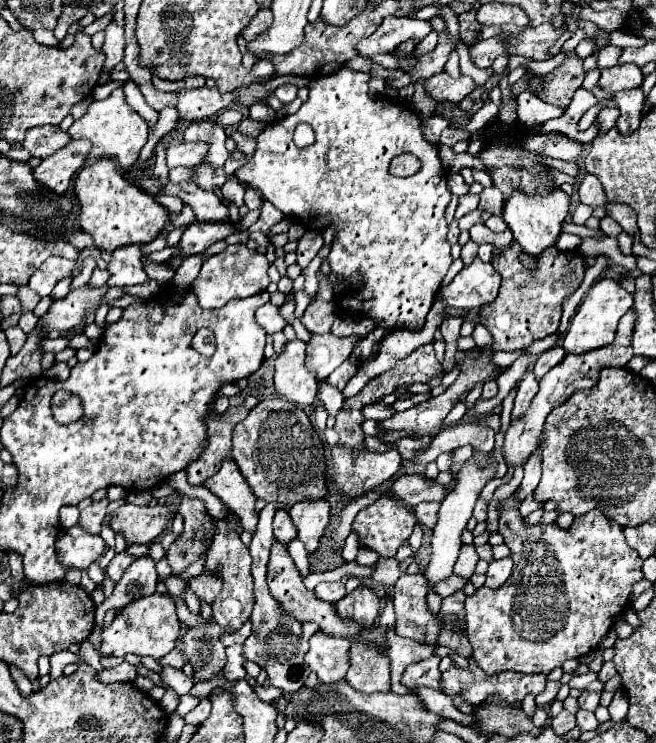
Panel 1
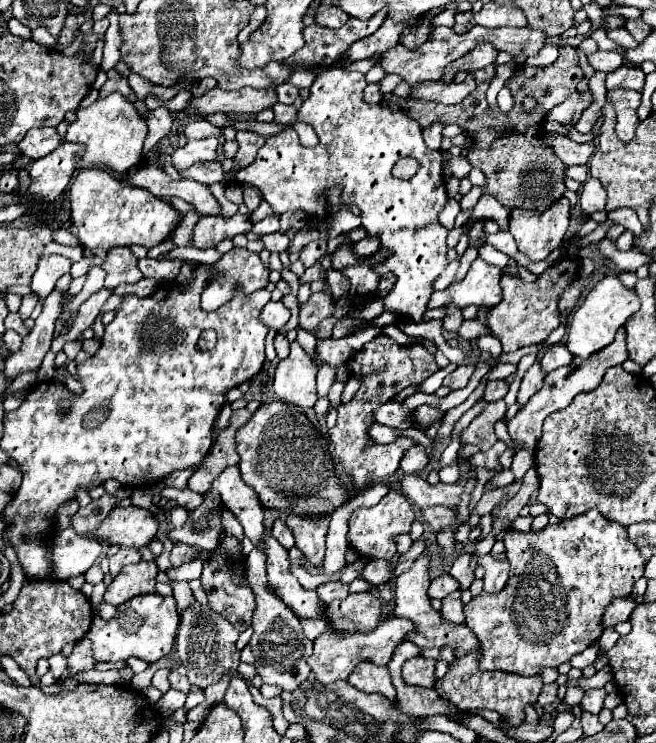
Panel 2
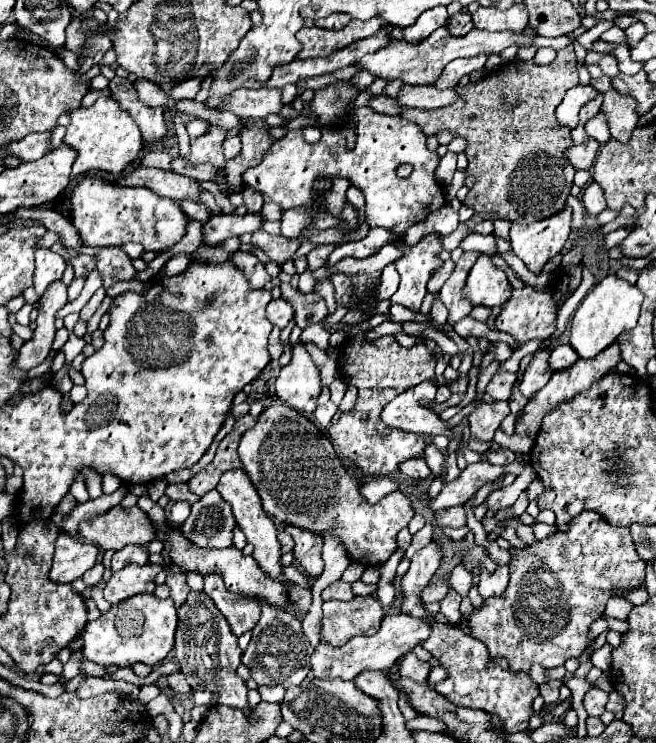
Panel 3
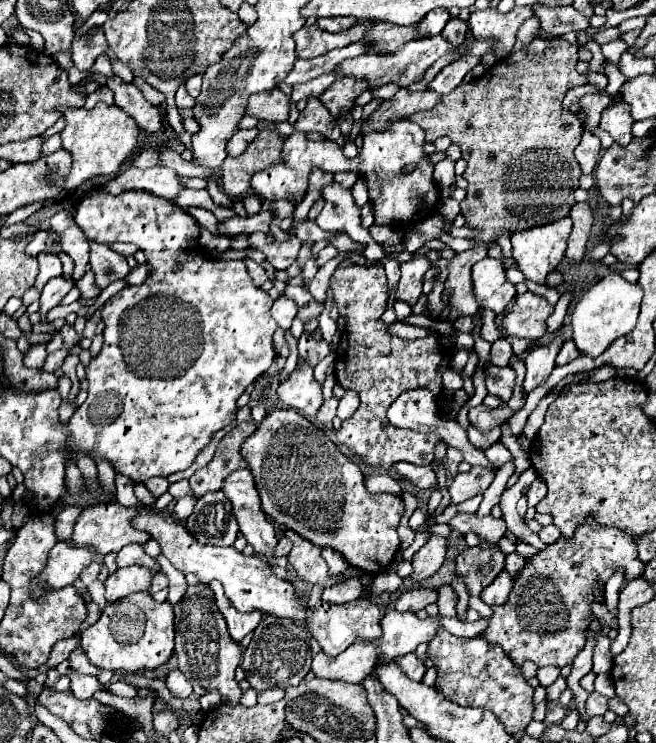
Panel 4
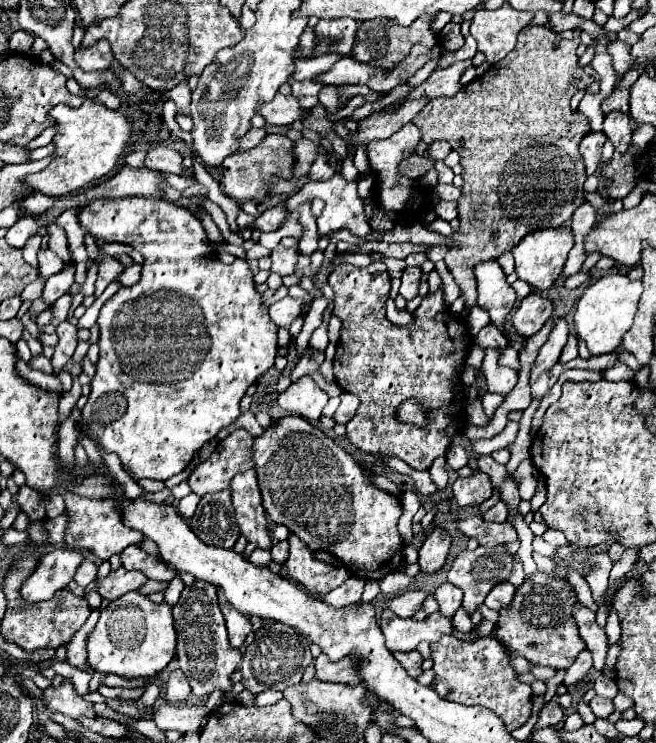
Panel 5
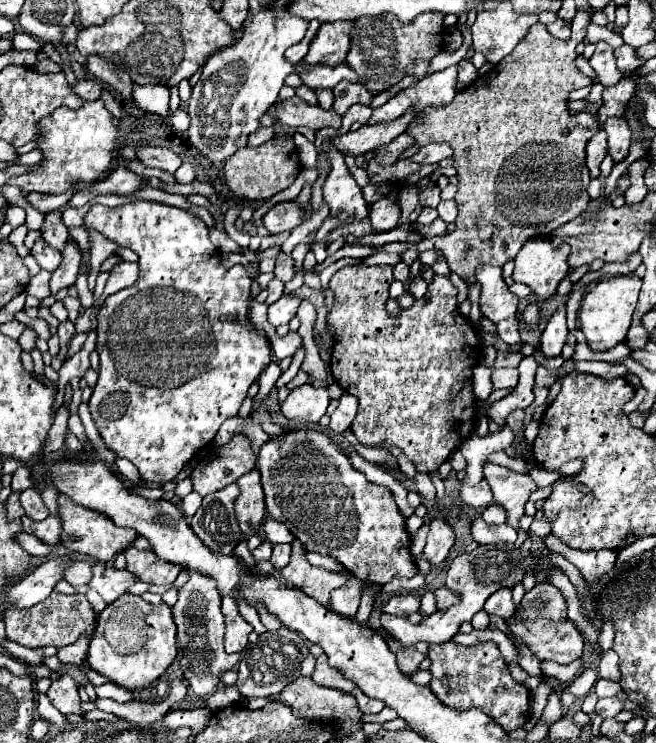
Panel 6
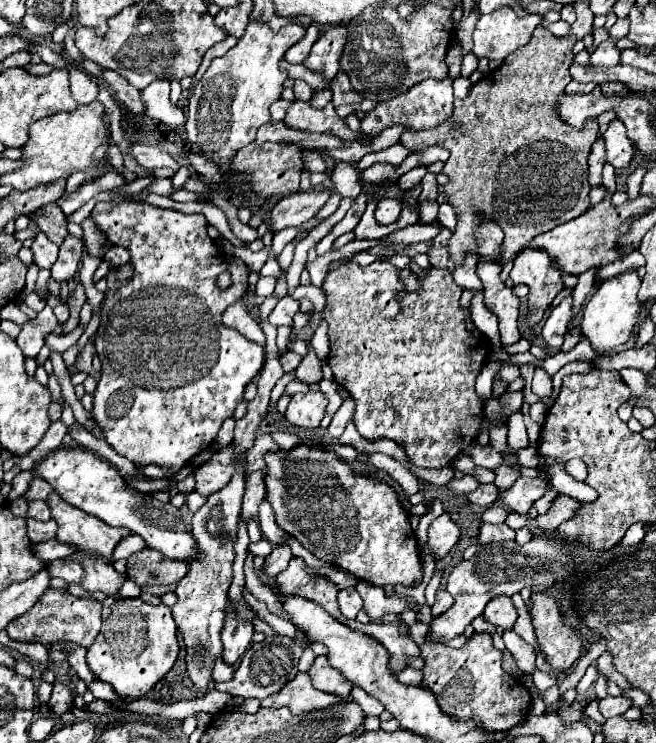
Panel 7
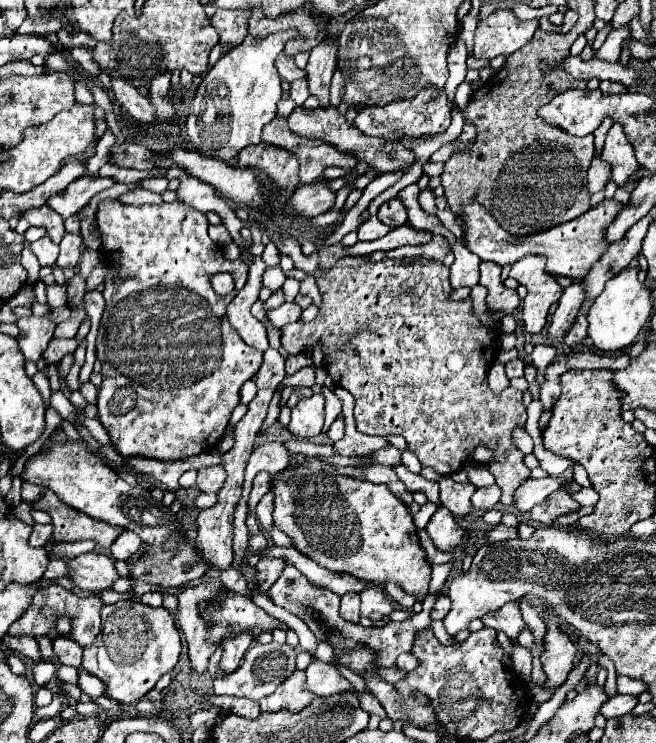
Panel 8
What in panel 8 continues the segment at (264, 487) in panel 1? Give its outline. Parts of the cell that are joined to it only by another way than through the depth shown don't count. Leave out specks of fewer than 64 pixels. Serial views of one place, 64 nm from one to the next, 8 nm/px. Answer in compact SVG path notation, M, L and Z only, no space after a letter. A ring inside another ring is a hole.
M306 456L296 468L284 468L272 480L274 492L274 524L294 542L294 548L332 572L346 572L364 582L394 582L404 592L426 596L430 582L430 562L418 542L412 514L386 484L372 484L368 480L354 480L336 472L336 466L316 456Z

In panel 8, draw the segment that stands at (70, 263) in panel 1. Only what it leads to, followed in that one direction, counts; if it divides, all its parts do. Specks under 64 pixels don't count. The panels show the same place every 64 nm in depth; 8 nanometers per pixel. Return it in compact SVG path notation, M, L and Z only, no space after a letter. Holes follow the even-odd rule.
M48 236L36 240L30 244L32 252L36 254L40 266L52 266L56 262L56 256L58 256L58 244L54 244Z

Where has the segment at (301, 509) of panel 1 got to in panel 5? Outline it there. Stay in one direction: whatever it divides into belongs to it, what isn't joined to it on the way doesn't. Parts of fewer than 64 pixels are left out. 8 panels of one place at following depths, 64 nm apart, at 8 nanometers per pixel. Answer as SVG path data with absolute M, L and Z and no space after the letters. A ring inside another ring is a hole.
M290 534L288 542L290 542L290 556L284 564L284 570L290 578L306 586L310 592L324 596L350 576L346 568L334 568L314 558L314 552L298 536Z

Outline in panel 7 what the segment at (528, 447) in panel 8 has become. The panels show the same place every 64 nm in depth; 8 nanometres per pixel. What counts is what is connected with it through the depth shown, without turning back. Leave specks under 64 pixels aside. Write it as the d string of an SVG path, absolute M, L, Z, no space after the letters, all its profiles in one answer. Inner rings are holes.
M521 412L514 413L510 416L507 427L507 444L511 449L517 451L529 446L527 429Z

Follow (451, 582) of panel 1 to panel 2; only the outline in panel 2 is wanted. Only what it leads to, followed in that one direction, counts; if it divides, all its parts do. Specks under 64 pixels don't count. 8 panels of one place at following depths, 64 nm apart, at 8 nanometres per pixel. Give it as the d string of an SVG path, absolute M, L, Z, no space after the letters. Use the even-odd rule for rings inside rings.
M444 574L444 576L438 576L438 578L432 580L432 584L428 588L428 596L442 600L456 590L460 590L460 582L456 578L452 578L450 574Z

